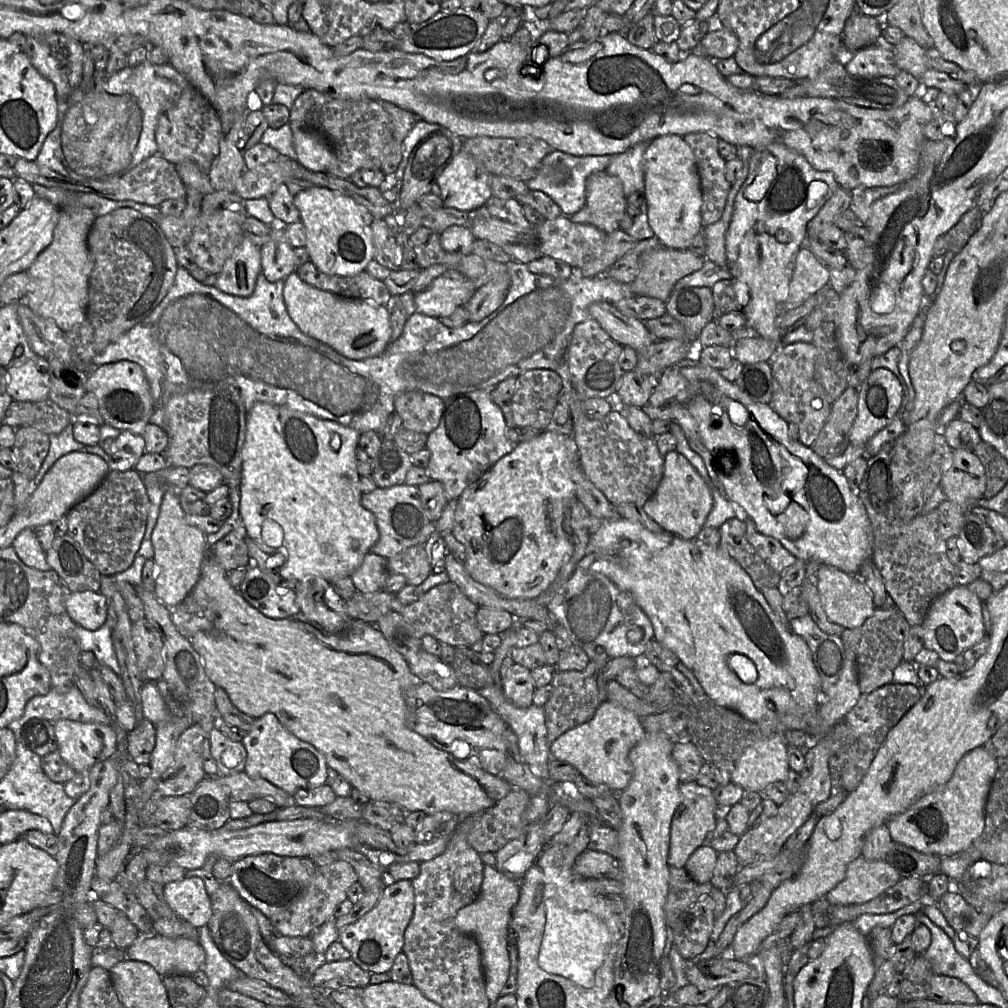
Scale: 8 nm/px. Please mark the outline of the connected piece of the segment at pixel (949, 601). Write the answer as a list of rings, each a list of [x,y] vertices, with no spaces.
[[[954,586],[932,602],[922,627],[924,647],[935,651],[944,661],[955,662],[959,655],[985,637],[983,602],[967,586]]]

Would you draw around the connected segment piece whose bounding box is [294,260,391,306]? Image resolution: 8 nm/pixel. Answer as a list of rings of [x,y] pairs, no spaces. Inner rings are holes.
[[[309,260],[296,267],[294,272],[305,283],[339,296],[373,301],[382,306],[386,306],[391,298],[383,281],[373,278],[365,271],[351,277],[329,275]]]

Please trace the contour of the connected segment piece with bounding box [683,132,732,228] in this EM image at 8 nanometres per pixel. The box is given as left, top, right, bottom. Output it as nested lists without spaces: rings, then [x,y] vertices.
[[[709,133],[683,136],[696,160],[702,191],[701,223],[703,228],[717,222],[724,211],[732,184],[726,179],[726,160],[720,155],[720,138]]]

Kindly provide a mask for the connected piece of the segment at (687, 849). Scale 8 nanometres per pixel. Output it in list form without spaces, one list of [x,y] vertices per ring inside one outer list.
[[[696,782],[681,783],[679,791],[681,801],[672,819],[667,862],[670,867],[685,868],[691,854],[705,844],[707,834],[717,825],[715,813],[718,802],[713,790]]]

